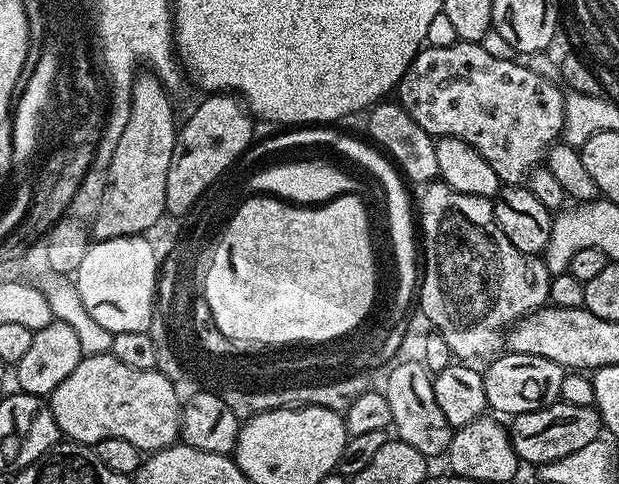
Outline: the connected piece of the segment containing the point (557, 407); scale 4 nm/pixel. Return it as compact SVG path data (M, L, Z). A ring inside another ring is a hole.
M557 401L530 413L513 415L507 429L514 453L524 465L539 465L570 457L570 453L578 453L578 449L590 445L590 441L601 438L602 435L600 415L596 412L595 406L570 405L563 401Z

